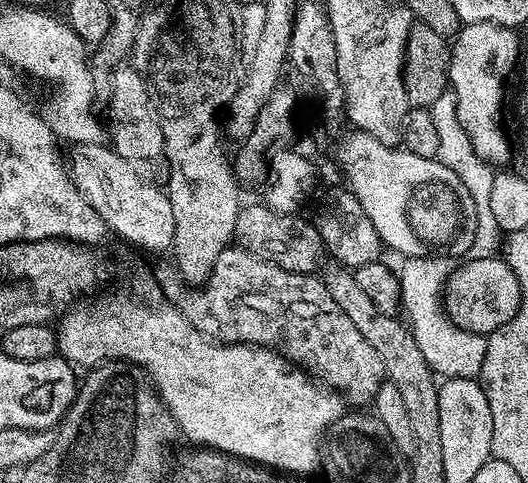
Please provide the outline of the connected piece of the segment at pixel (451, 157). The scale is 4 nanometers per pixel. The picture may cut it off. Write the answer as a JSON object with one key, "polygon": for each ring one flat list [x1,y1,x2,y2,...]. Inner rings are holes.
{"polygon":[[452,90,442,93,440,98,433,102,430,111,435,121,437,135,440,138,437,159,464,180,465,187,468,188,469,194,473,198,473,204,477,209,476,234,473,236,472,244,466,251,467,257,469,259,495,257,499,253,504,240,503,230,494,219,489,206,490,191,495,171,490,164,475,154,472,142,470,142,468,134,466,134,460,120,458,120,457,98]]}

